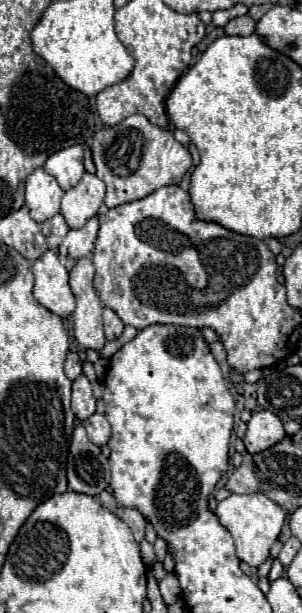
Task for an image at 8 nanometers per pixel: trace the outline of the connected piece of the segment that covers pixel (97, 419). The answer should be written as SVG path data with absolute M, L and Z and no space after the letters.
M92 414L90 418L86 418L84 422L84 428L86 428L86 432L88 432L88 438L90 438L90 442L94 442L96 446L104 446L104 444L108 444L108 440L110 440L110 424L108 424L108 420L102 416L102 414Z

